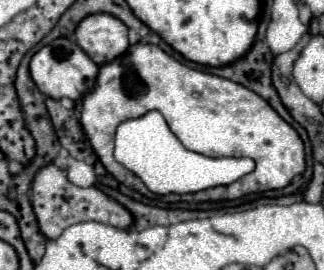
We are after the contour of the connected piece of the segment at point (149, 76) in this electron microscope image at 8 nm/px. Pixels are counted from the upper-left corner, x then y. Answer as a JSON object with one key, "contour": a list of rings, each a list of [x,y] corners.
{"contour":[[[137,42],[113,62],[99,68],[93,88],[83,96],[79,122],[107,172],[141,194],[147,194],[145,184],[113,158],[113,136],[121,122],[139,118],[151,110],[165,116],[169,128],[187,150],[201,152],[205,156],[247,156],[255,160],[255,170],[251,174],[229,186],[217,186],[193,194],[193,200],[197,202],[235,200],[251,192],[277,190],[287,186],[295,174],[305,170],[305,148],[299,134],[281,116],[277,116],[261,96],[233,80],[189,68],[155,44]]]}

